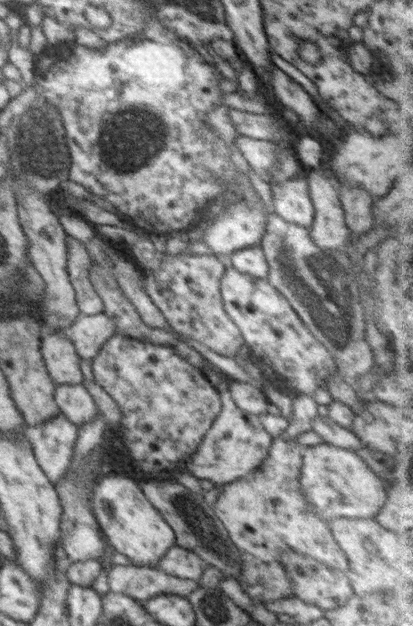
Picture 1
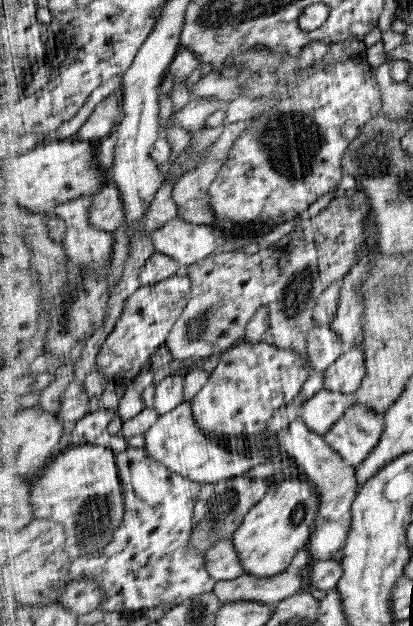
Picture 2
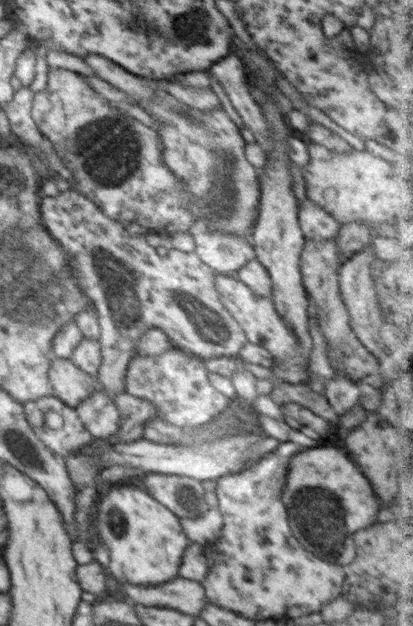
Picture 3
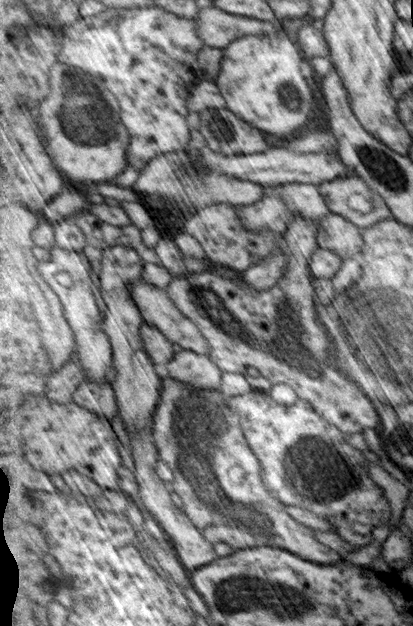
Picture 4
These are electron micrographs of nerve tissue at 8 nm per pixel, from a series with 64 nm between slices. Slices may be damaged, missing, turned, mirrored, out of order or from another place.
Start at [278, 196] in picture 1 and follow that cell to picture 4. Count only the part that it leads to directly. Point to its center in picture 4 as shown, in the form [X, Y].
[98, 397]

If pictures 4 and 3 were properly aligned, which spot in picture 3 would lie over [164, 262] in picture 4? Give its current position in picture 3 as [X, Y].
[247, 365]

